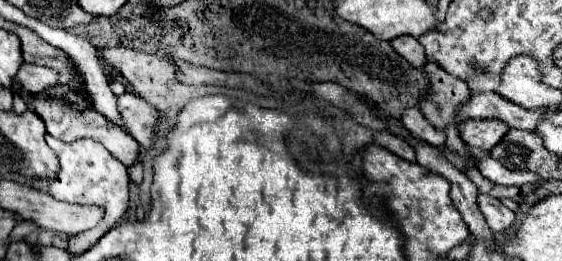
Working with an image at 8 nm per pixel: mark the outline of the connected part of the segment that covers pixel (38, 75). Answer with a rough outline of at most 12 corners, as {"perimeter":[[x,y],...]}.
{"perimeter":[[22,64],[16,82],[28,94],[56,86],[50,68]]}

